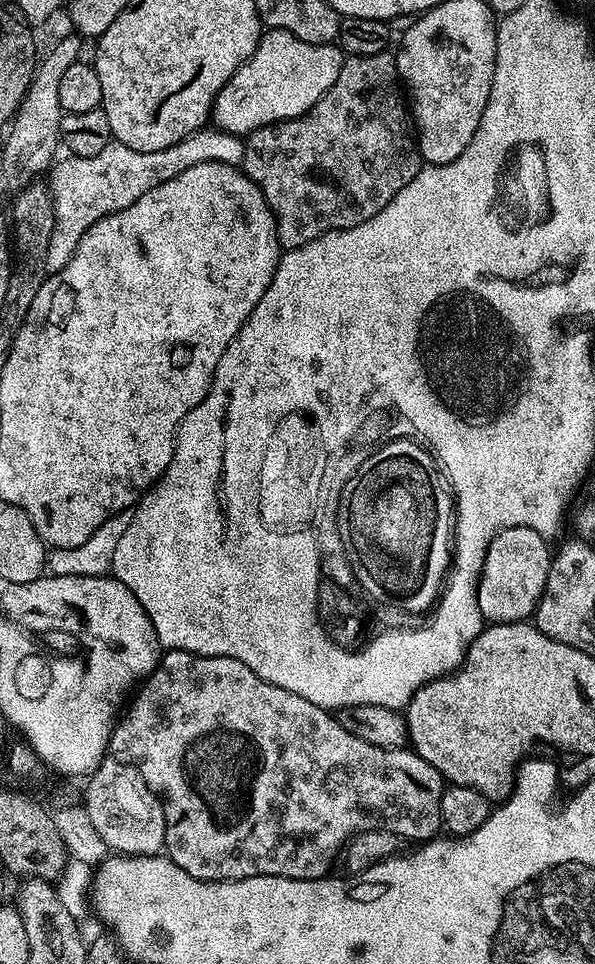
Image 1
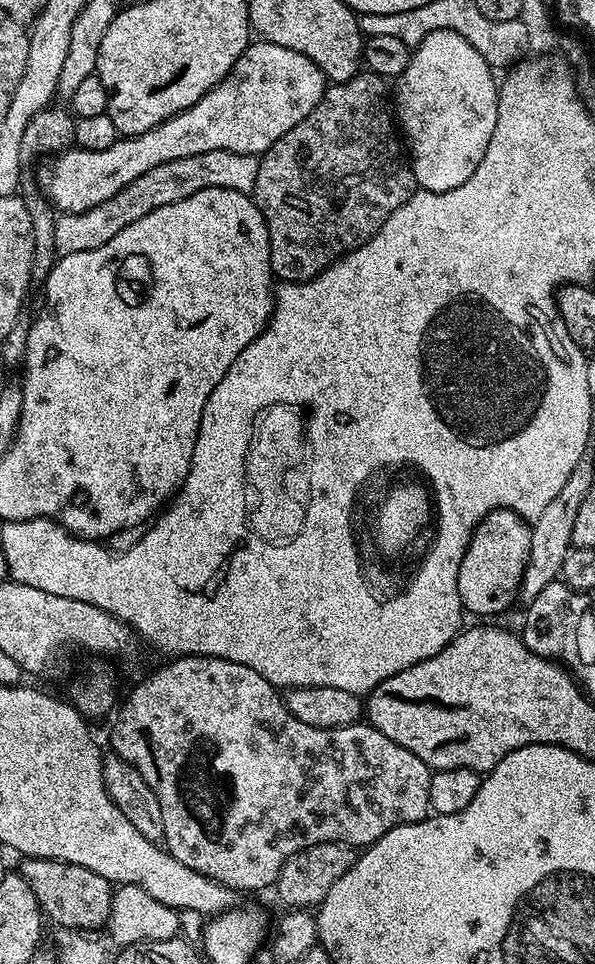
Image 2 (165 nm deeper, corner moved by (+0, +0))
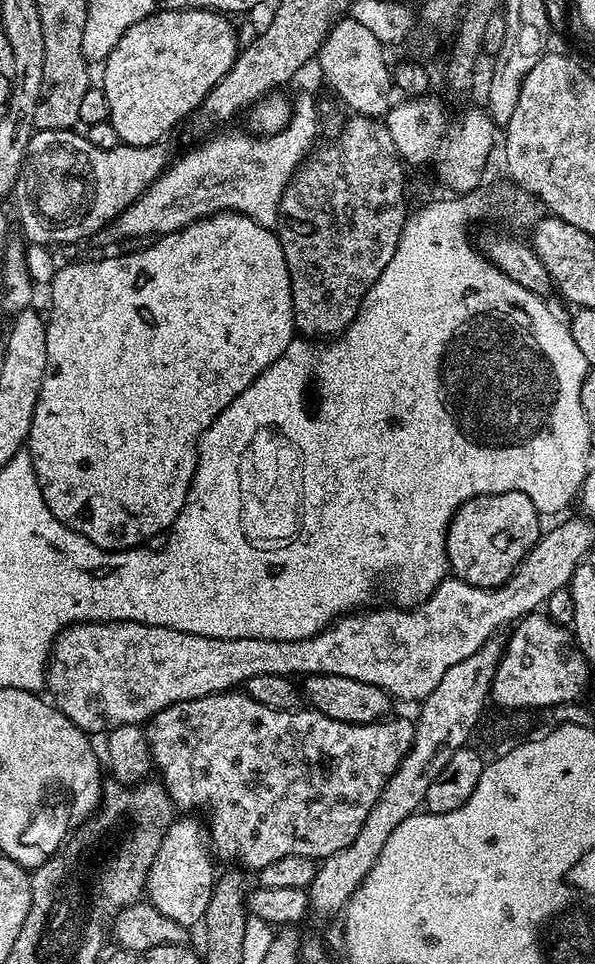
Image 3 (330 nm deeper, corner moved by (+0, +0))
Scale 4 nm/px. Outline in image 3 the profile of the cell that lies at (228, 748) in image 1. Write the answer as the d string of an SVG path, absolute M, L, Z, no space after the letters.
M229 690L227 692L215 692L206 698L183 700L166 710L162 710L157 716L153 716L151 720L147 721L146 735L152 751L152 763L164 788L168 791L168 797L171 798L177 809L195 810L197 813L205 812L208 815L206 832L210 837L211 851L219 859L221 856L224 860L233 860L236 863L233 865L244 870L249 870L248 868L261 870L270 863L277 862L280 858L286 858L287 855L323 858L330 854L338 854L338 850L350 846L350 842L354 842L354 838L358 838L358 834L362 830L362 822L366 822L366 814L370 814L370 810L374 810L374 802L378 802L386 782L396 773L398 766L406 758L406 754L414 742L416 725L411 719L392 720L393 718L385 718L376 720L372 724L351 724L350 722L338 722L315 710L304 711L283 712L282 710L274 710L270 706L262 706L262 702L254 702L254 698L250 698L247 691Z

